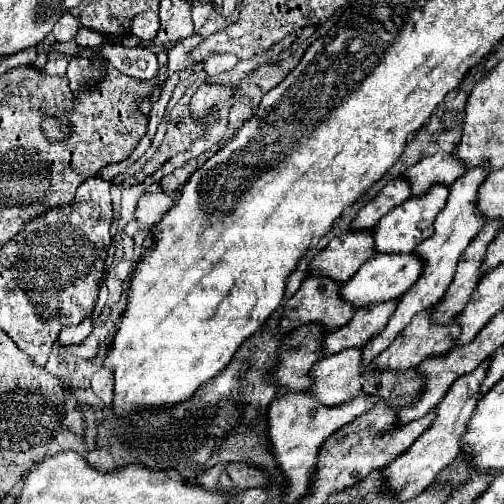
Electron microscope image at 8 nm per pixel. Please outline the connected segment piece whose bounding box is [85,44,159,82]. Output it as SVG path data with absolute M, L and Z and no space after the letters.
M105 44L101 50L85 50L85 58L103 56L121 74L137 78L139 82L153 80L157 76L157 56L145 48L125 48L121 44Z

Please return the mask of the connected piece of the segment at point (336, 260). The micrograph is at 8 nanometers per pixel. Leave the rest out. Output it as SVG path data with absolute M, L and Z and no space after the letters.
M369 230L351 232L333 238L309 264L311 276L327 276L339 284L347 282L359 266L373 256L373 236Z

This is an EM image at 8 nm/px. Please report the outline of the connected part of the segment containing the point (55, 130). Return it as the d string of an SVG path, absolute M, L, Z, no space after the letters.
M43 116L43 130L49 140L63 140L71 132L67 122L63 122L59 118L49 118L49 116Z

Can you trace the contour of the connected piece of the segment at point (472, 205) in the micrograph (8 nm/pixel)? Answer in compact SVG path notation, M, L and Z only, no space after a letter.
M477 168L477 170L467 170L461 178L457 178L453 182L453 186L449 188L449 198L447 198L447 206L443 208L443 212L437 216L435 220L435 234L431 238L427 238L425 242L421 242L421 246L417 246L417 250L413 250L413 254L417 254L423 260L423 270L421 270L421 278L401 296L401 300L397 302L397 308L393 312L393 316L389 318L387 326L383 332L379 332L377 336L373 336L365 346L363 346L363 354L361 360L367 364L371 362L377 354L381 354L395 338L397 334L413 320L415 314L427 310L429 306L435 306L441 296L445 294L449 282L453 280L455 268L457 268L457 260L461 258L463 250L469 246L471 238L475 238L475 234L481 230L481 226L485 224L485 220L481 218L481 214L477 212L477 192L479 186L483 184L487 172L487 168Z

